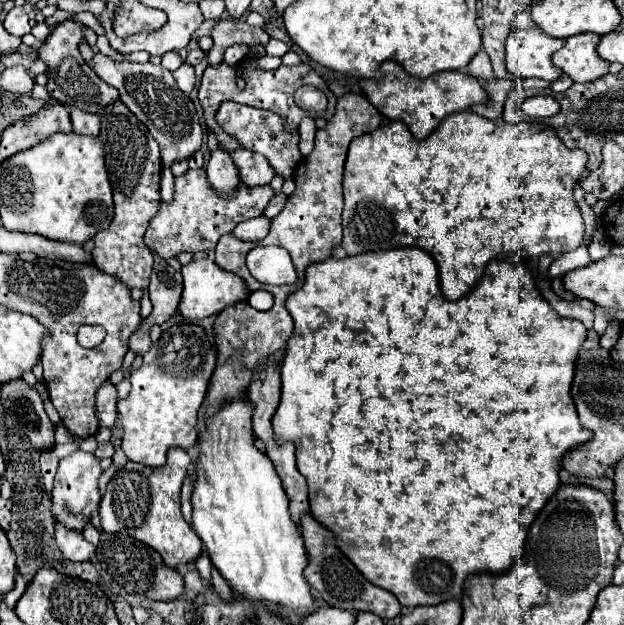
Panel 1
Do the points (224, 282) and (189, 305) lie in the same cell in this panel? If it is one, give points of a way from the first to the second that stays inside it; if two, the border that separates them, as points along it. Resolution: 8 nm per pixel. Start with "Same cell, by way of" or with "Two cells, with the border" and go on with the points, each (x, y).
Same cell, by way of (224, 281), (210, 281)

